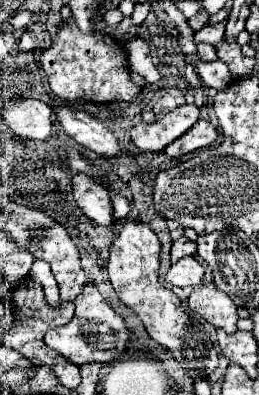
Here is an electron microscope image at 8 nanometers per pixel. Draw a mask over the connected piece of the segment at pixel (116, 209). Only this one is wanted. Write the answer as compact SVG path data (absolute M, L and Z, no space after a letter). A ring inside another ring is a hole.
M107 185L107 189L111 191L111 205L113 205L113 217L115 217L115 221L123 221L125 217L129 217L131 205L129 205L129 201L127 201L125 197L121 197L121 195L119 195L119 191L117 191L117 189L113 189L113 187L109 187L109 185Z

